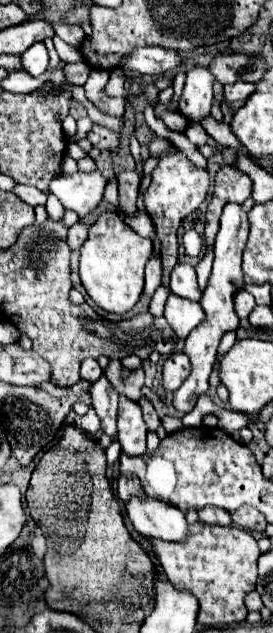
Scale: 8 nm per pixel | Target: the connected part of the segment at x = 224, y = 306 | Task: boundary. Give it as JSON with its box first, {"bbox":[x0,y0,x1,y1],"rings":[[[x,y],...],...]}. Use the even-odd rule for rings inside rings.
{"bbox":[172,204,248,414],"rings":[[[226,204],[224,212],[222,212],[222,218],[220,218],[220,230],[216,234],[212,274],[210,274],[210,280],[206,284],[204,296],[200,300],[200,306],[204,308],[206,318],[198,324],[196,330],[192,330],[188,334],[188,338],[184,342],[184,350],[182,350],[184,354],[188,354],[188,358],[192,362],[192,372],[186,378],[186,382],[174,392],[172,406],[178,412],[184,412],[184,414],[190,412],[196,406],[198,396],[208,392],[208,376],[210,376],[210,372],[214,368],[220,340],[222,340],[222,336],[226,332],[236,332],[240,328],[240,318],[238,318],[238,314],[234,310],[232,296],[240,286],[244,286],[240,262],[242,262],[242,252],[244,252],[244,246],[246,246],[246,238],[248,238],[248,216],[246,216],[246,212],[240,208],[240,204]]]}

